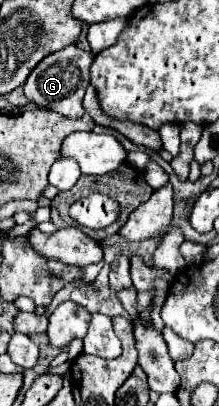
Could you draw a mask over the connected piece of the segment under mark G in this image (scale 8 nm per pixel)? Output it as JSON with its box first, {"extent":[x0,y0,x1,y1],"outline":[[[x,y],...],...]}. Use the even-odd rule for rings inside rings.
{"extent":[23,45,93,119],"outline":[[[67,45],[61,51],[55,51],[51,55],[47,55],[37,67],[35,71],[31,71],[31,75],[27,77],[27,83],[23,85],[25,97],[29,99],[29,103],[35,103],[43,109],[55,111],[63,117],[69,119],[79,119],[85,111],[83,111],[83,95],[85,89],[89,85],[89,67],[93,63],[93,53],[91,51],[83,51],[75,45]]]}

